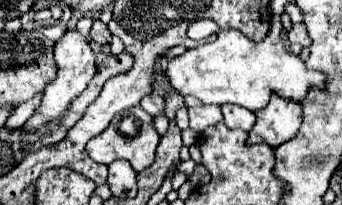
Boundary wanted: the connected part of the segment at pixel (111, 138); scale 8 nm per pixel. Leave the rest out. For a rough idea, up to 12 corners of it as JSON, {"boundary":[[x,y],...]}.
{"boundary":[[131,109],[135,135],[115,117],[87,143],[93,161],[127,159],[135,171],[153,163],[161,137],[153,117]]}

